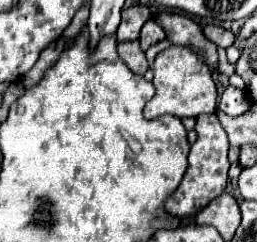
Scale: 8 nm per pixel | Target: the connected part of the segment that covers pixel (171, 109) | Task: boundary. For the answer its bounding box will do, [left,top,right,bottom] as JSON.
[144,47,216,119]

